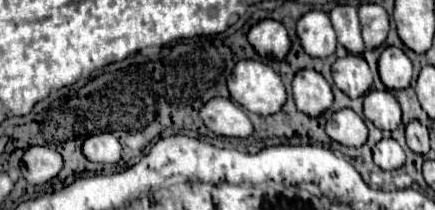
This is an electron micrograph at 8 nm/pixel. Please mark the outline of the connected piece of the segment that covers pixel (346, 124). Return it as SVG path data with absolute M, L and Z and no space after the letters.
M341 109L333 113L327 121L325 131L333 141L345 147L361 147L367 141L367 125L351 109Z

